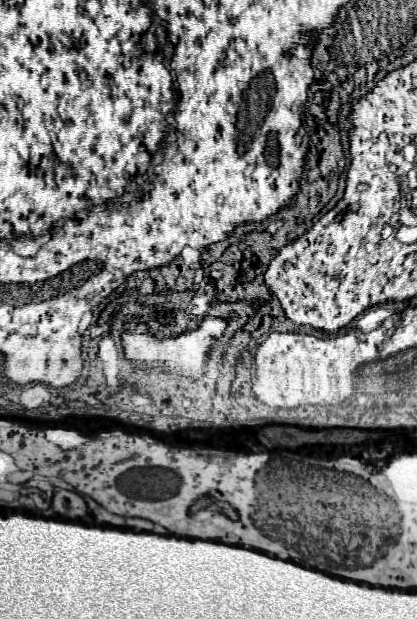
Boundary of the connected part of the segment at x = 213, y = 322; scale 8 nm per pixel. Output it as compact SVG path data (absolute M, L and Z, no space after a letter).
M205 317L205 321L197 327L197 331L191 333L183 333L175 339L155 339L147 333L147 327L131 321L125 325L125 333L123 333L123 347L125 347L125 355L131 361L137 363L145 363L145 365L153 365L153 363L163 363L167 365L167 369L177 369L183 375L199 375L203 369L203 363L207 361L207 353L211 351L211 345L217 337L223 335L225 331L225 321L223 319L215 319L215 317Z

